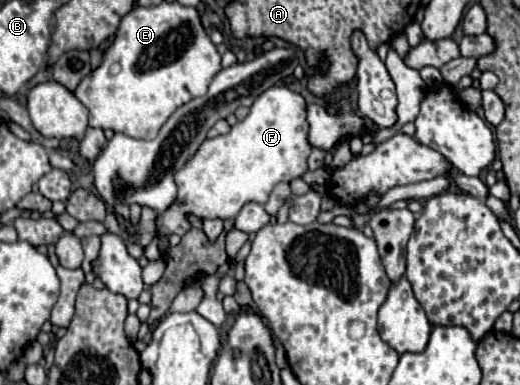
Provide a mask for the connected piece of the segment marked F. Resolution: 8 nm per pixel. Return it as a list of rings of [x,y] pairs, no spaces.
[[[278,85],[264,91],[252,103],[246,119],[236,123],[230,133],[206,139],[198,153],[176,173],[178,199],[168,211],[158,215],[158,233],[184,235],[190,229],[186,219],[190,213],[200,219],[234,219],[250,201],[264,205],[278,183],[290,183],[308,171],[306,159],[310,151],[304,97]]]

